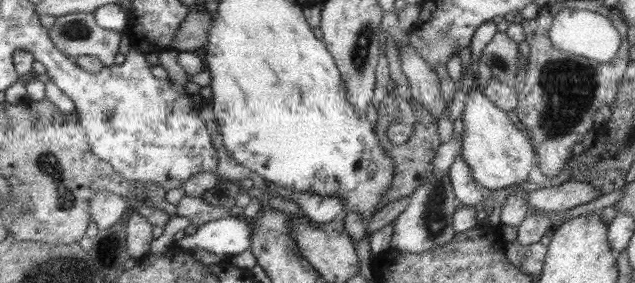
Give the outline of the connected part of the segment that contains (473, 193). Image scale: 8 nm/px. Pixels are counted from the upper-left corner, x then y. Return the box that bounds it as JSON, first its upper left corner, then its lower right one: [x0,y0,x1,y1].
[447,158,486,207]

